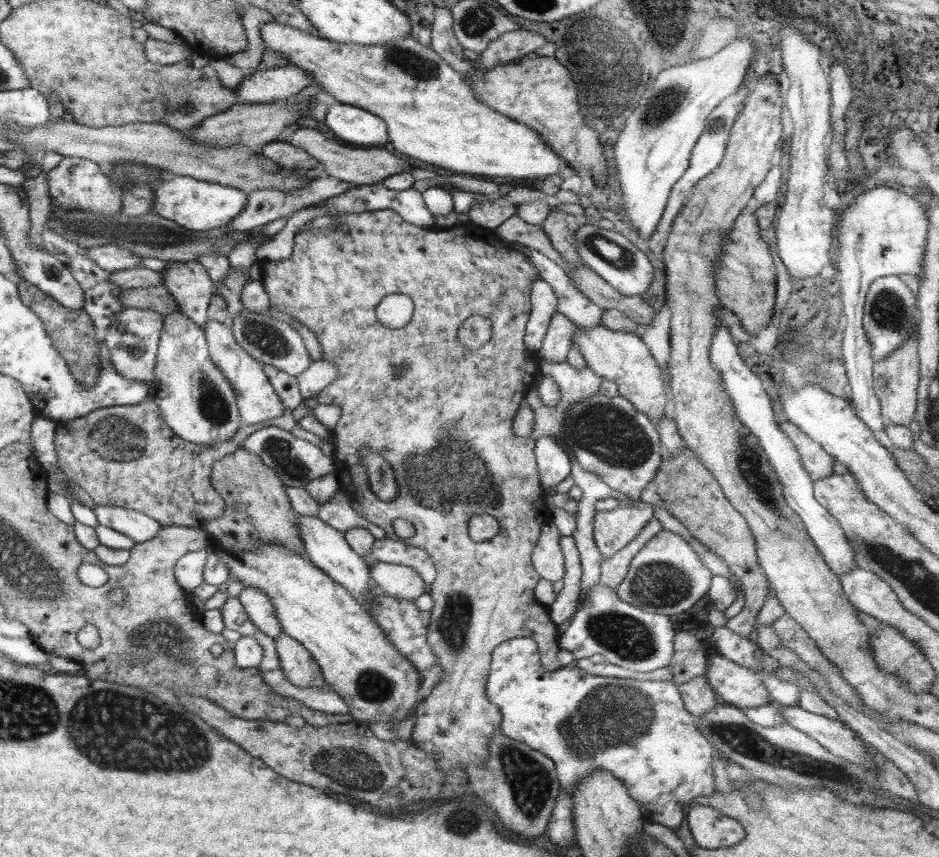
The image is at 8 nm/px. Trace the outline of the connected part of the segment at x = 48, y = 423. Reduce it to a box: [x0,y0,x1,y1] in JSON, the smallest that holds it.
[31,414,57,471]

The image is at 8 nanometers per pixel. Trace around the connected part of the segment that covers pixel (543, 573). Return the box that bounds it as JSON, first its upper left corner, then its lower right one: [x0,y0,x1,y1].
[531,522,565,582]

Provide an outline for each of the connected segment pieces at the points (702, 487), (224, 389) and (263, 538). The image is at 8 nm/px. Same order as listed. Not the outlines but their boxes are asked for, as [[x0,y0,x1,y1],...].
[[650,447,770,637],[152,311,241,446],[203,446,306,554]]

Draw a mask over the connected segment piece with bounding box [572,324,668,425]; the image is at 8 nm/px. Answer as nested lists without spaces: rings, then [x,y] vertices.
[[[575,324],[572,344],[582,354],[587,368],[598,377],[614,382],[619,395],[629,400],[636,411],[646,415],[655,425],[666,417],[666,393],[664,393],[664,379],[654,356],[644,346],[638,333],[618,332],[596,324],[591,328],[583,328]]]

